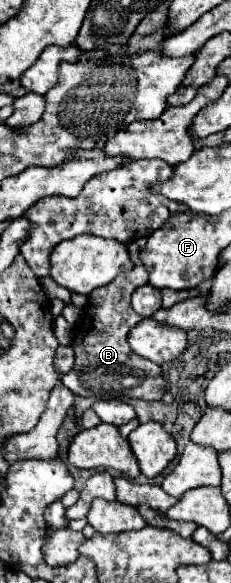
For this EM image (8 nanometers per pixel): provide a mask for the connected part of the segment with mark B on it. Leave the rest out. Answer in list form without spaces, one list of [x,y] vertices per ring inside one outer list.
[[[130,243],[130,257],[134,257],[134,269],[130,273],[120,273],[110,285],[104,285],[90,293],[90,305],[86,307],[84,325],[74,337],[76,363],[70,373],[62,377],[62,383],[76,395],[96,397],[96,399],[146,399],[160,401],[168,389],[168,383],[162,375],[162,369],[136,353],[132,353],[126,335],[140,321],[130,305],[132,293],[148,283],[148,273],[138,259],[138,245]]]

